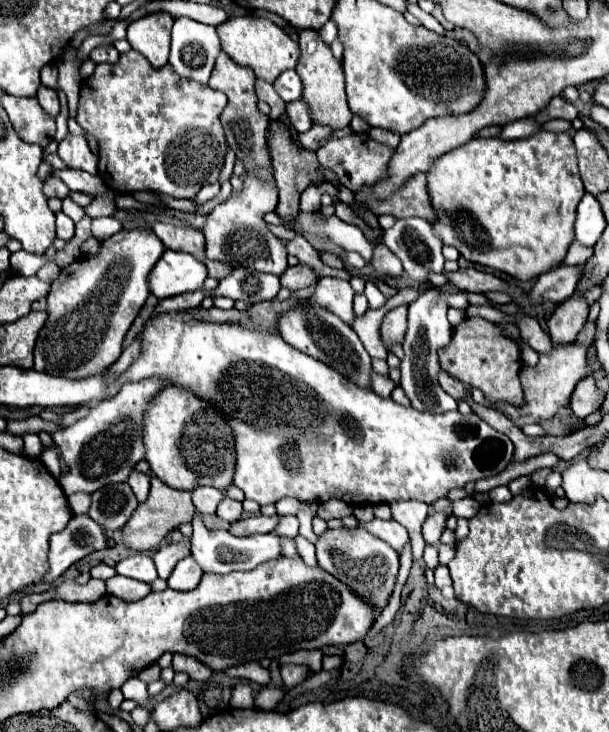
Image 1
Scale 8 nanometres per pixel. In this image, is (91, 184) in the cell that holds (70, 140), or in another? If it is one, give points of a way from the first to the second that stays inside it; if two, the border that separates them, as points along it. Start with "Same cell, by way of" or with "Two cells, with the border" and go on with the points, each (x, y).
Two cells, with the border (68, 168), (88, 171), (93, 175), (97, 174)

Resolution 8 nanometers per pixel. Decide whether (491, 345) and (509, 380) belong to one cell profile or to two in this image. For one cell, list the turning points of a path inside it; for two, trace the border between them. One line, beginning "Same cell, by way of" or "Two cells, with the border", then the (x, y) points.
Same cell, by way of (505, 361)

